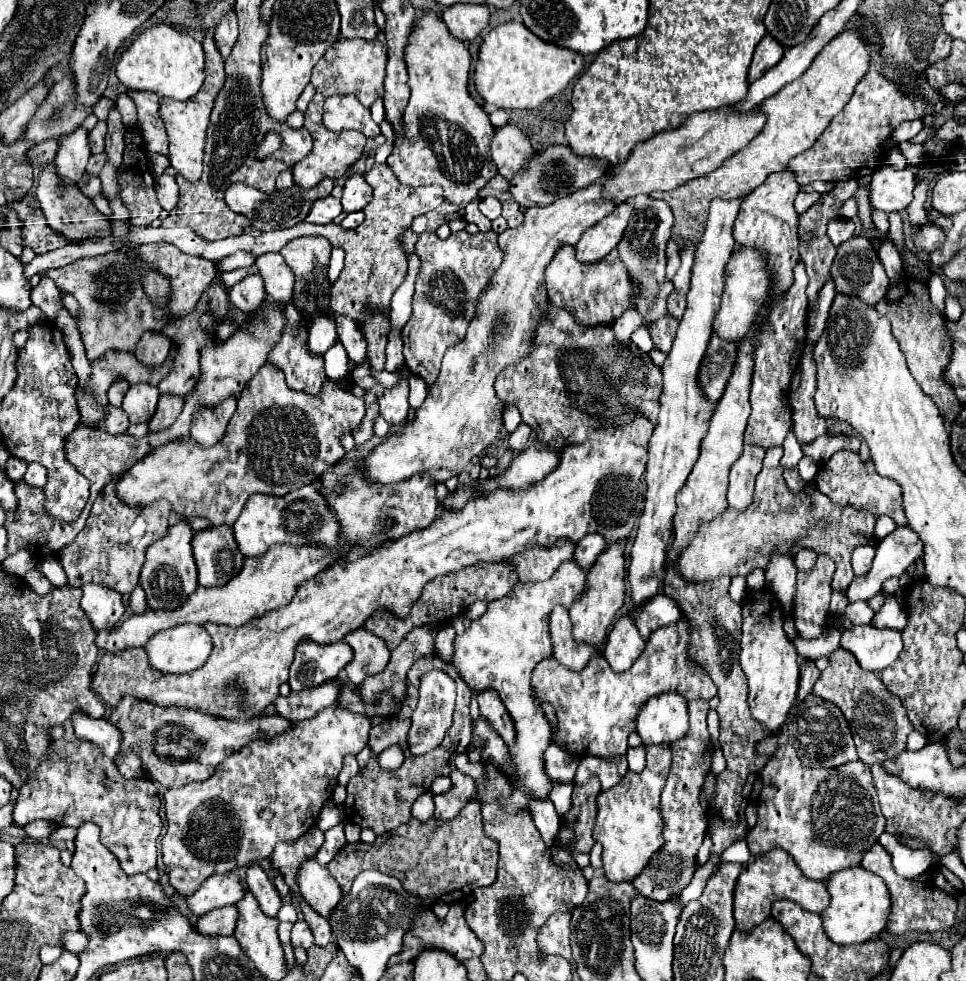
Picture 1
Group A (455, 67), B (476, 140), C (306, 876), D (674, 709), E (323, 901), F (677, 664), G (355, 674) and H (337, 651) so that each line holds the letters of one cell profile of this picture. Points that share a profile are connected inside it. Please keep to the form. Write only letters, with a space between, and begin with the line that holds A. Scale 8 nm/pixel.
A B
C E
D
F
G
H

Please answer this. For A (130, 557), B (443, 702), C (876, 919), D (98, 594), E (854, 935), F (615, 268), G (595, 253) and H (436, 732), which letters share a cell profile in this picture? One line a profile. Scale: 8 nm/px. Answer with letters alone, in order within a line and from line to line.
A
B H
C E
D
F
G

